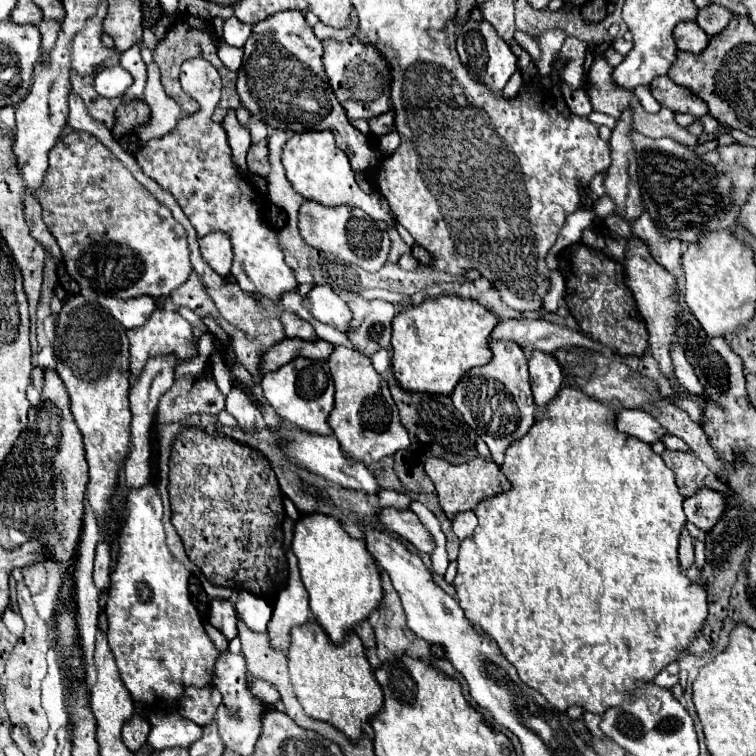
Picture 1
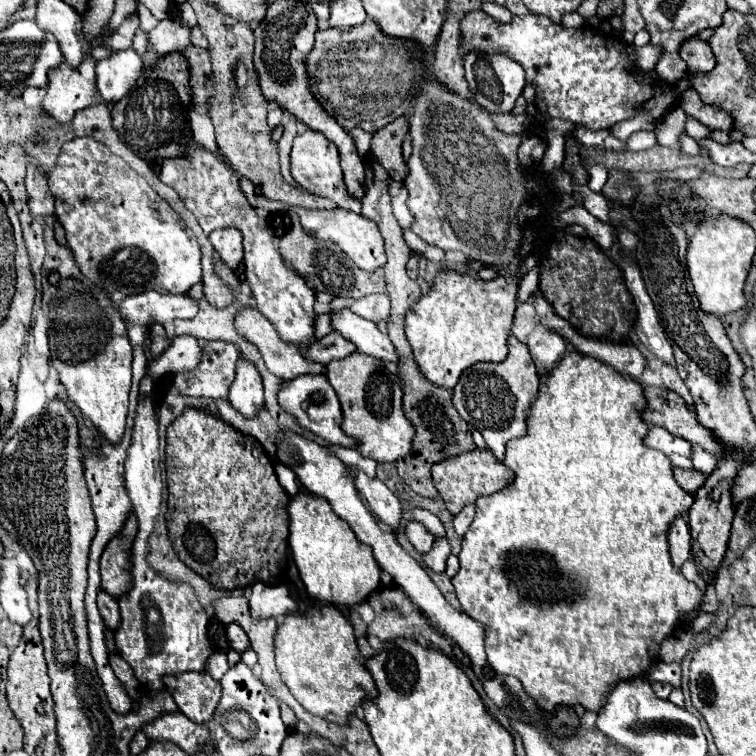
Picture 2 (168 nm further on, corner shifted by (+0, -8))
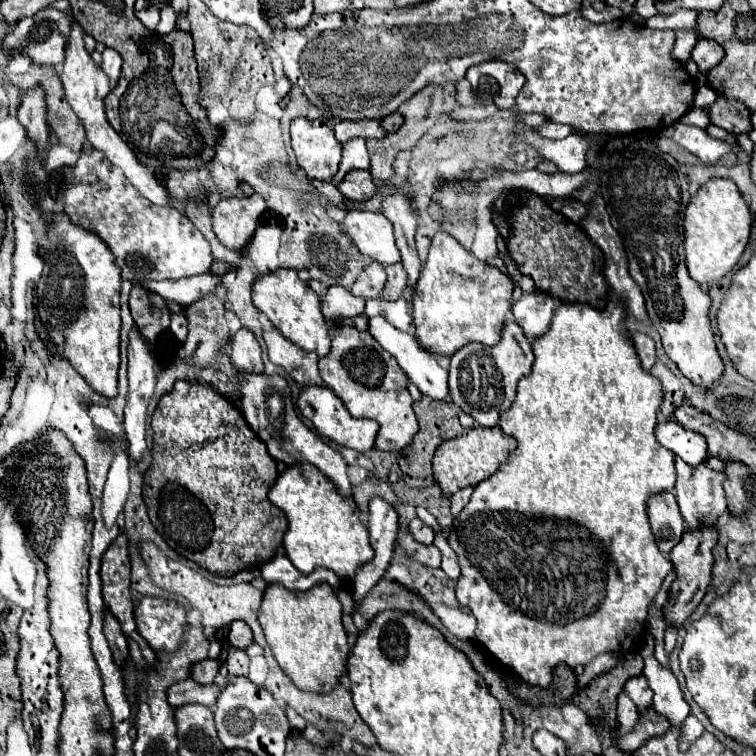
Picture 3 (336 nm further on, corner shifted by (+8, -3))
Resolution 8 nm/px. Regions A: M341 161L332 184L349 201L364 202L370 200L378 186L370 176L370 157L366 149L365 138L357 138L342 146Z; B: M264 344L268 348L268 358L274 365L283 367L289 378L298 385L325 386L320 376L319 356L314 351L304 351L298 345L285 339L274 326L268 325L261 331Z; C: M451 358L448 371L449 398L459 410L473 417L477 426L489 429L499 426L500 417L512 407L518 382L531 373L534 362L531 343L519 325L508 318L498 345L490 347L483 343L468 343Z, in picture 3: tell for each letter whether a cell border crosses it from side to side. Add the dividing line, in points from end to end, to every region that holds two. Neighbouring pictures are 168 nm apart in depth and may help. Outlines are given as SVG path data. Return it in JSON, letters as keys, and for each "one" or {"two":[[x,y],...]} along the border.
{"A":{"two":[[368,171],[352,169],[337,186]]},"B":"one","C":"one"}

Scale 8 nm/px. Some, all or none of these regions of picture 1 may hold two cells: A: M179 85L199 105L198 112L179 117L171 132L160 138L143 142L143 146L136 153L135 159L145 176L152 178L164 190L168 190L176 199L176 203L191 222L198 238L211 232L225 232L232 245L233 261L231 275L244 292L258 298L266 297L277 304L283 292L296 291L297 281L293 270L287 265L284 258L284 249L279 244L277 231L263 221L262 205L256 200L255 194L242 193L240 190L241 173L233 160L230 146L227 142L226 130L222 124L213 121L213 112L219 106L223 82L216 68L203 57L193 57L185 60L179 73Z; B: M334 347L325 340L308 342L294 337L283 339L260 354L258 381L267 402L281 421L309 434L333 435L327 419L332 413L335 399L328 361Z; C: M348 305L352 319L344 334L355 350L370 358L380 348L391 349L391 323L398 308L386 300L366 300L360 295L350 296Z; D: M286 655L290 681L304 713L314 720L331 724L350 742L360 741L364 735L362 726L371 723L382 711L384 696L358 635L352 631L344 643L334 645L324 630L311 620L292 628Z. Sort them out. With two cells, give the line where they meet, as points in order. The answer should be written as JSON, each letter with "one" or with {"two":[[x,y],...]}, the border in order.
{"A":"one","B":{"two":[[327,360],[295,358],[280,367],[268,371],[260,378]]},"C":"one","D":"one"}

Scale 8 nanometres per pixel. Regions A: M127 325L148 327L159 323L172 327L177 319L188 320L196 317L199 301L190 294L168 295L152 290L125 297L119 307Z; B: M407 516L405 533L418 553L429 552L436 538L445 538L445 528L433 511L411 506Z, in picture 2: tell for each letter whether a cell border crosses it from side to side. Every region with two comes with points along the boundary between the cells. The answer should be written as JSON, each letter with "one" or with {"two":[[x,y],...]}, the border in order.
{"A":"one","B":{"two":[[409,520],[419,521],[436,537]]}}

